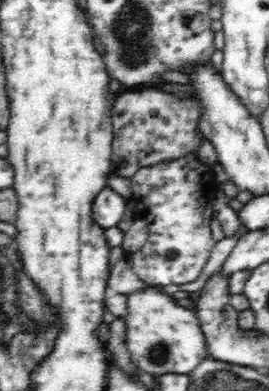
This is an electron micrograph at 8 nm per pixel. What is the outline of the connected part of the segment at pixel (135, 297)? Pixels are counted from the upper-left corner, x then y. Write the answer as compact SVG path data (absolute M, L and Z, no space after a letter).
M146 286L127 294L127 310L128 314L125 316L127 327L126 345L130 352L130 358L136 362L141 371L157 375L162 375L166 372L189 374L208 357L205 335L194 310L188 310L176 304L172 295L162 293L160 288Z

